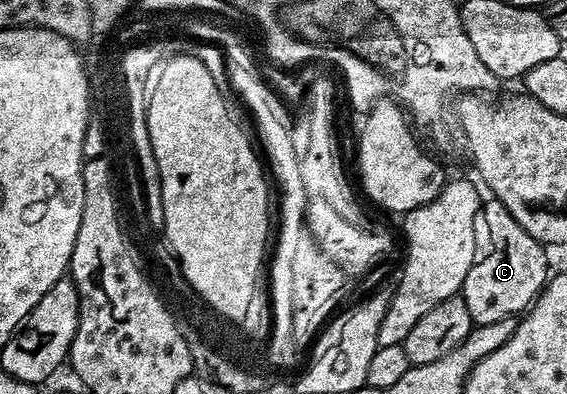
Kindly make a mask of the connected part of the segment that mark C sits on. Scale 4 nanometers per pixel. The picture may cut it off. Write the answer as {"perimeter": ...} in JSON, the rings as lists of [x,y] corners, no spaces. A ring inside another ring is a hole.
{"perimeter":[[[488,199],[481,208],[482,223],[487,223],[491,249],[476,259],[461,289],[461,297],[476,325],[510,320],[526,313],[543,291],[548,279],[544,245],[534,240],[505,210],[500,200]]]}

